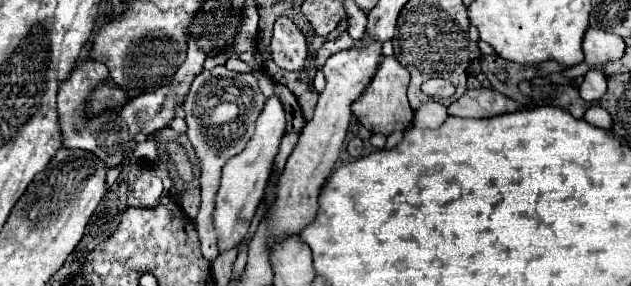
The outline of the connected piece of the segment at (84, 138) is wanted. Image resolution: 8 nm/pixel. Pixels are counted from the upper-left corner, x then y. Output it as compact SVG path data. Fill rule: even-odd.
M82 60L72 68L70 76L60 84L60 88L58 88L58 114L60 114L60 128L62 128L62 144L68 148L90 150L92 154L100 156L108 166L118 166L118 164L126 162L126 158L130 156L130 152L136 146L136 142L128 136L128 128L120 120L120 114L118 112L104 112L102 116L92 118L92 120L86 120L80 114L82 102L88 98L94 84L100 84L106 78L108 78L108 68L102 62ZM88 74L90 74L90 80L88 80Z

